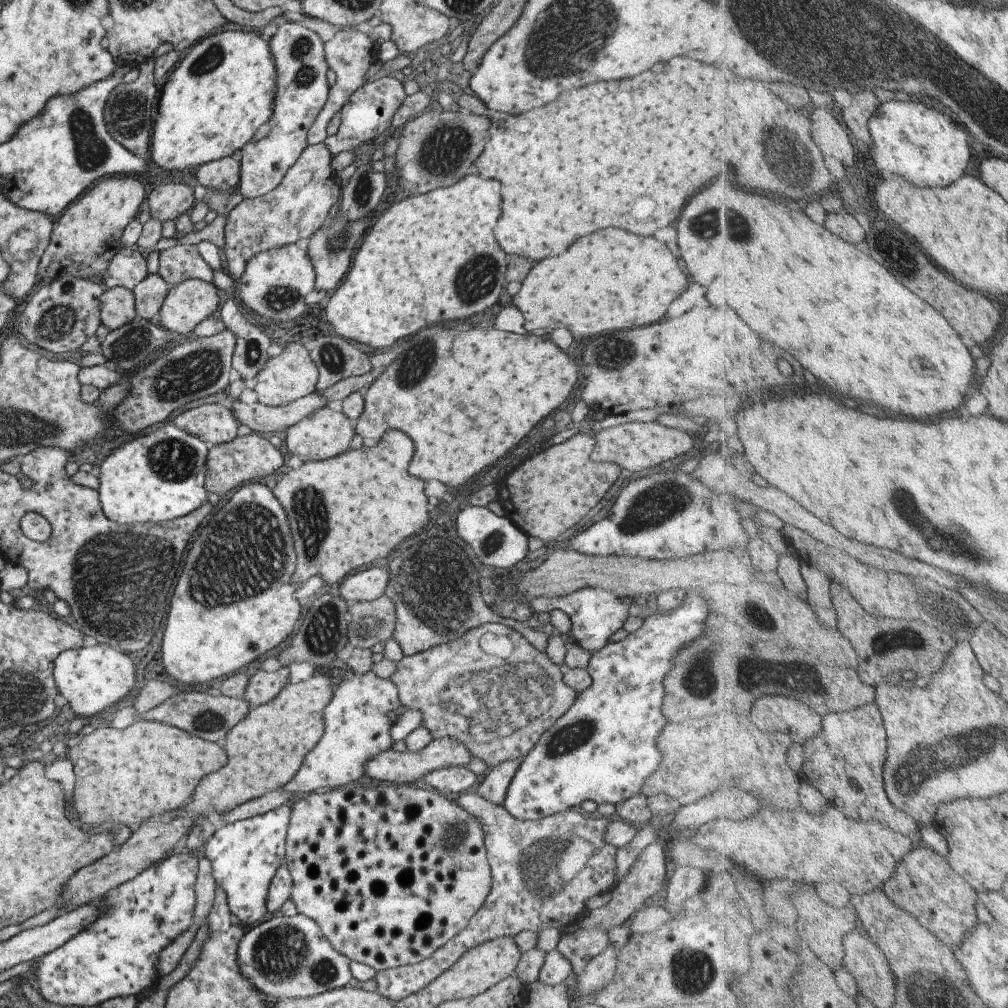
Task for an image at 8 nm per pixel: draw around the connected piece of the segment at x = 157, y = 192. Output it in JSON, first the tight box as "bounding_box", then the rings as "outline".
{"bounding_box":[145,179,196,222],"outline":[[[176,179],[165,188],[158,186],[152,189],[145,202],[150,218],[162,222],[167,219],[174,221],[179,214],[188,213],[196,201],[192,187]]]}

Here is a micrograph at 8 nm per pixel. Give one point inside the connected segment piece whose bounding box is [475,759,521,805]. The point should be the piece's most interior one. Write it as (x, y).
(492, 788)

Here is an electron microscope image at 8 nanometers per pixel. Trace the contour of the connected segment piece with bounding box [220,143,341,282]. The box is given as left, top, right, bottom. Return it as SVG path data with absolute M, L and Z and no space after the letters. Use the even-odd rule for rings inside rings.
M324 143L306 145L297 160L289 167L281 182L273 190L260 197L243 199L228 212L223 227L223 248L220 254L224 268L234 282L238 282L246 260L250 256L289 243L306 242L327 221L327 214L329 214L331 206L340 200L341 191L341 188L338 188L333 182L334 174L329 164L331 157L332 155Z

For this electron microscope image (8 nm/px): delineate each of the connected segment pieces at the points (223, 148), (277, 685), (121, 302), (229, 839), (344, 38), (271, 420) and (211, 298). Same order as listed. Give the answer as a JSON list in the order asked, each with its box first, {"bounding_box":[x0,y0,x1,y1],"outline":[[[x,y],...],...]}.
[{"bounding_box":[149,30,275,177],"outline":[[[217,30],[199,39],[169,71],[159,92],[149,162],[179,177],[193,174],[199,165],[231,157],[269,120],[275,85],[274,57],[258,32]]]},{"bounding_box":[242,666,287,707],"outline":[[[281,666],[272,672],[257,671],[247,681],[243,689],[242,699],[250,706],[256,707],[273,700],[274,696],[287,680],[287,666]]]},{"bounding_box":[99,287,136,330],"outline":[[[125,287],[105,289],[99,299],[100,324],[108,330],[130,323],[136,316],[132,290]]]},{"bounding_box":[205,808,290,929],"outline":[[[277,808],[215,829],[206,840],[205,856],[210,860],[218,890],[226,894],[228,911],[248,929],[268,916],[268,884],[284,860],[284,840],[290,808]]]},{"bounding_box":[323,28,379,108],"outline":[[[342,28],[333,34],[330,40],[323,43],[324,57],[327,68],[335,74],[335,86],[331,86],[329,98],[331,102],[337,100],[337,108],[341,108],[341,104],[345,102],[345,98],[359,88],[363,83],[362,79],[365,70],[369,65],[373,64],[378,58],[379,41],[373,40],[366,33],[360,32],[353,28]]]},{"bounding_box":[226,392,329,437],"outline":[[[315,392],[278,407],[270,407],[257,401],[245,404],[234,398],[228,398],[226,403],[239,424],[266,437],[284,431],[300,418],[311,414],[311,411],[329,404]]]},{"bounding_box":[156,279,219,337],"outline":[[[187,279],[169,287],[156,323],[167,332],[177,332],[185,337],[219,306],[217,288],[213,283],[199,279]]]}]

